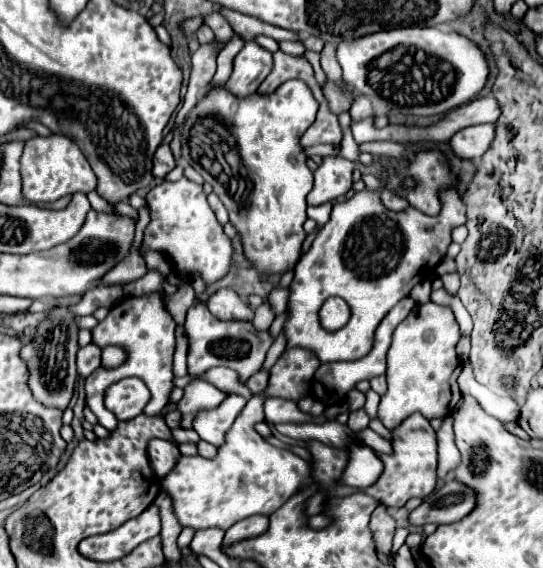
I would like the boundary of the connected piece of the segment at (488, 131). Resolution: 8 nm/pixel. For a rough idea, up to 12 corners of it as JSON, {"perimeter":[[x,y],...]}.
{"perimeter":[[474,125],[452,135],[458,159],[482,157],[494,125]]}

